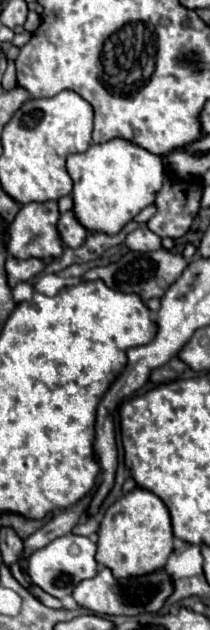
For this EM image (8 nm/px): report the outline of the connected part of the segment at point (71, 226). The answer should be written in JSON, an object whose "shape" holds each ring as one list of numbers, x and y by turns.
{"shape":[[68,210,60,216,60,224,58,224,58,232,60,232,60,238,66,246,70,248,78,248,82,246,88,230,76,220,76,214,74,210]]}

